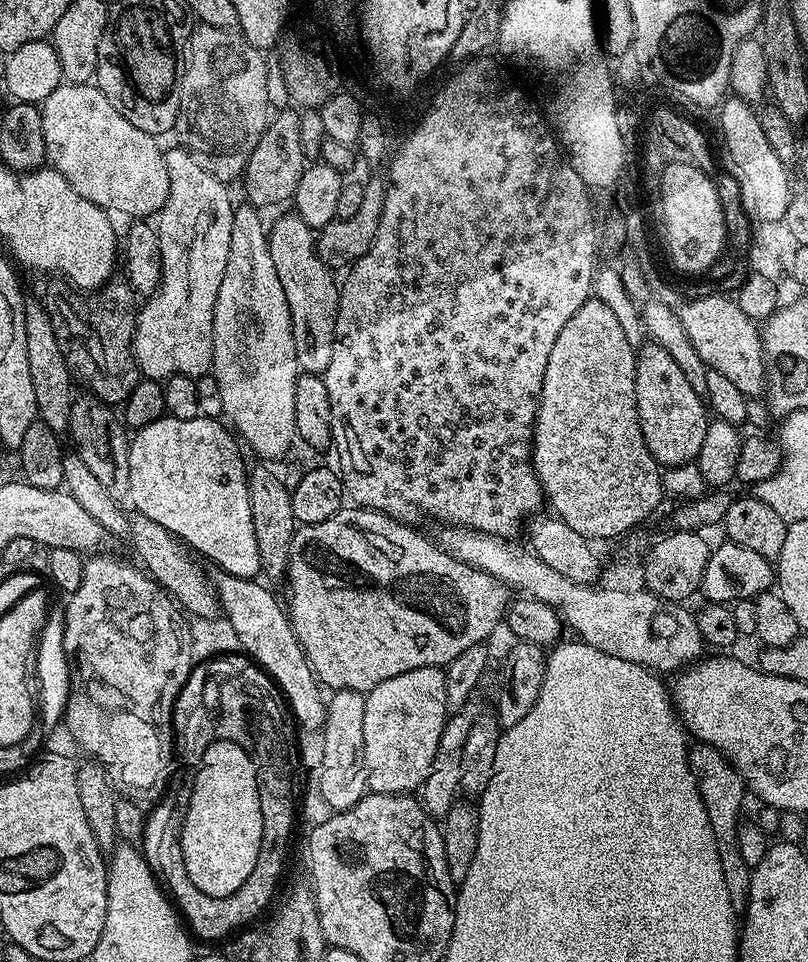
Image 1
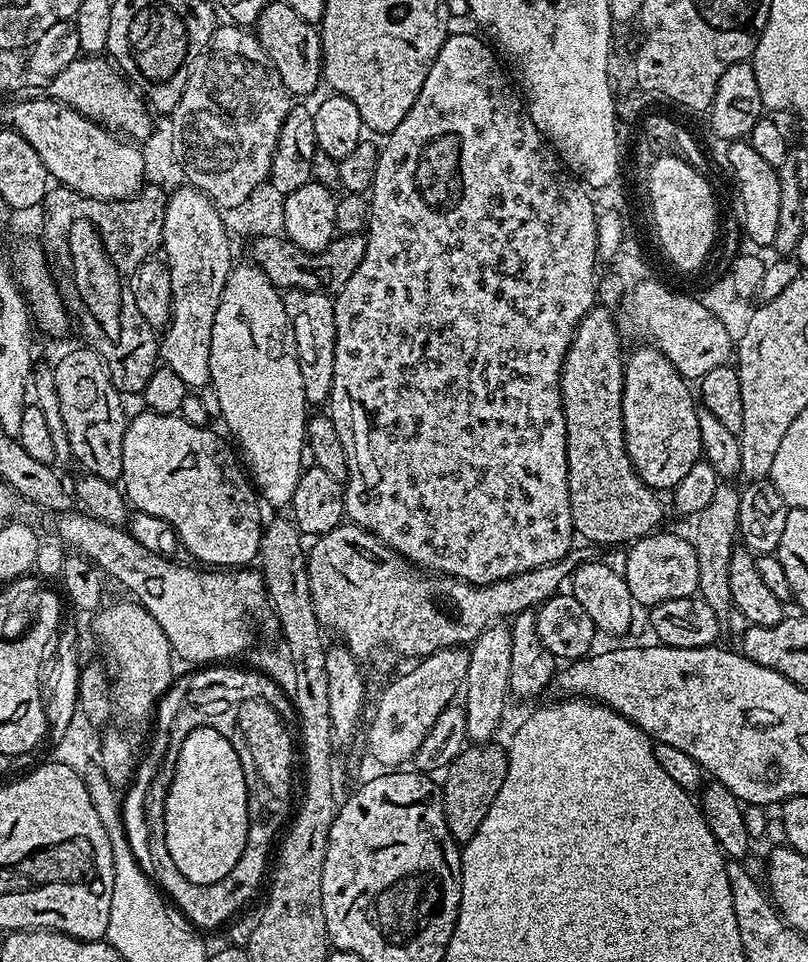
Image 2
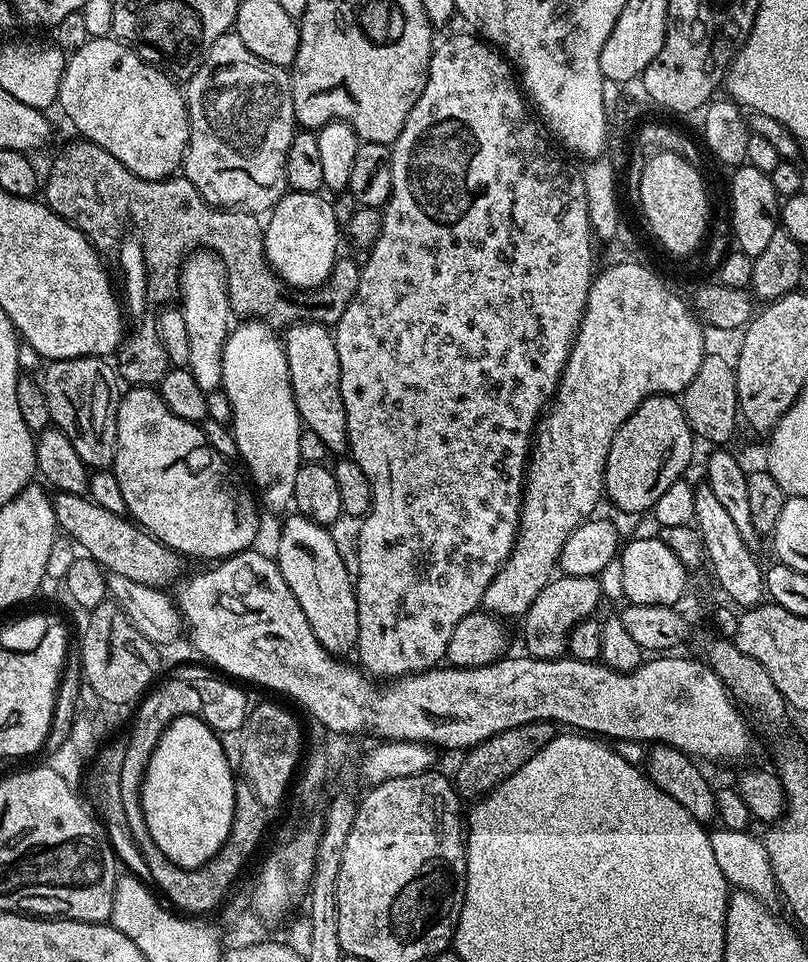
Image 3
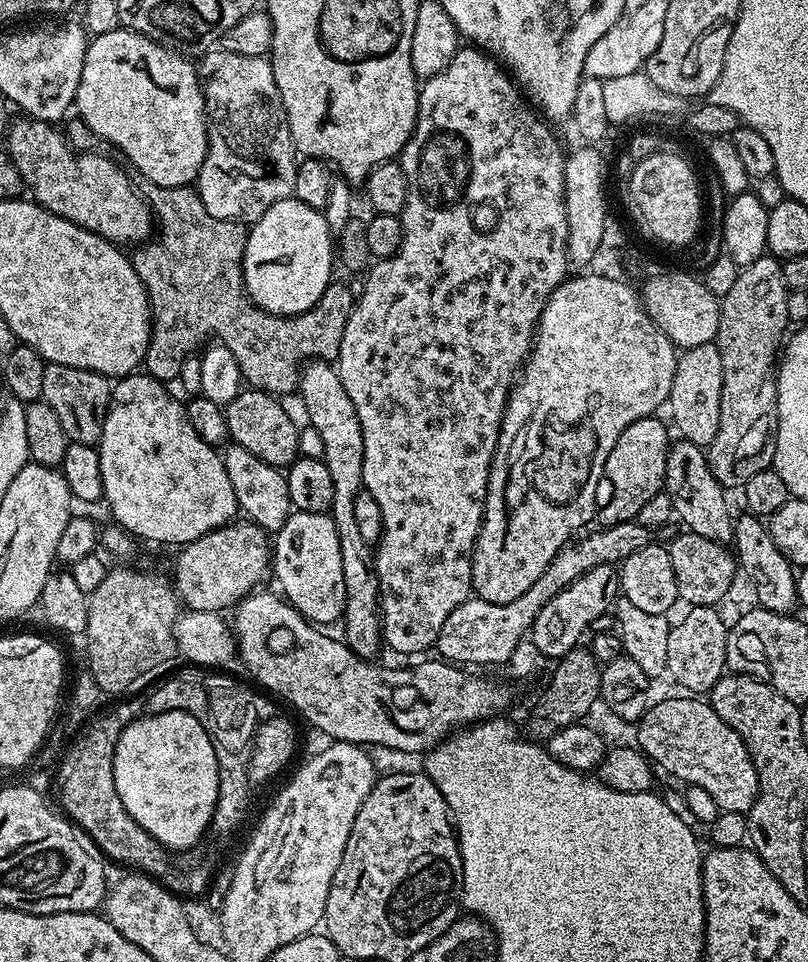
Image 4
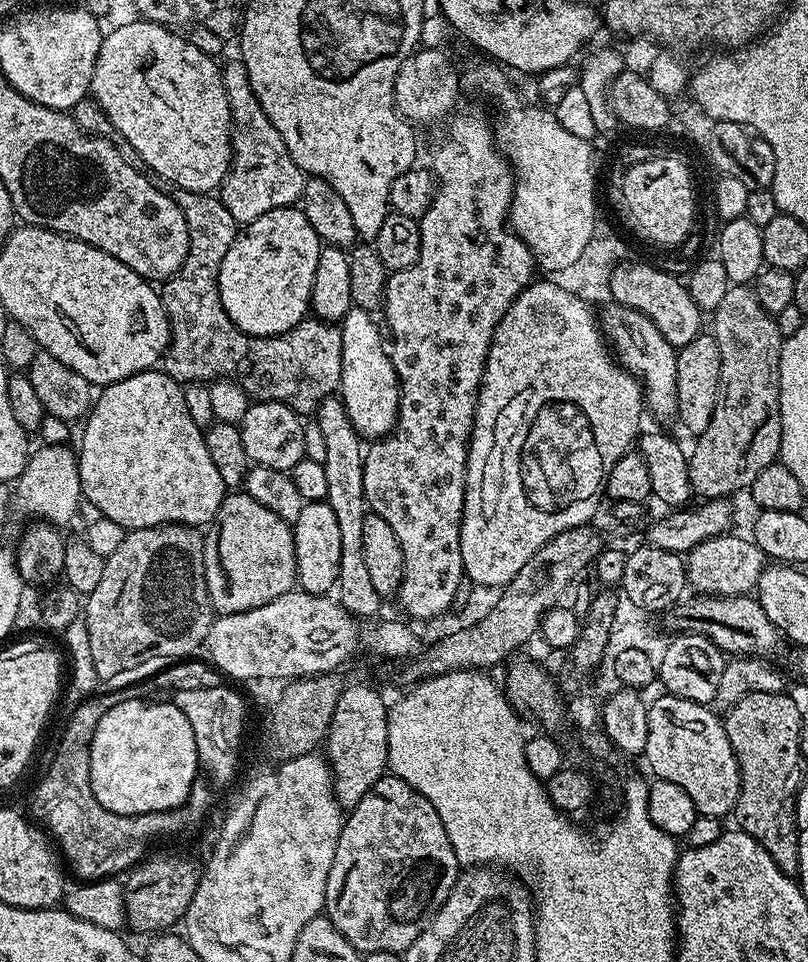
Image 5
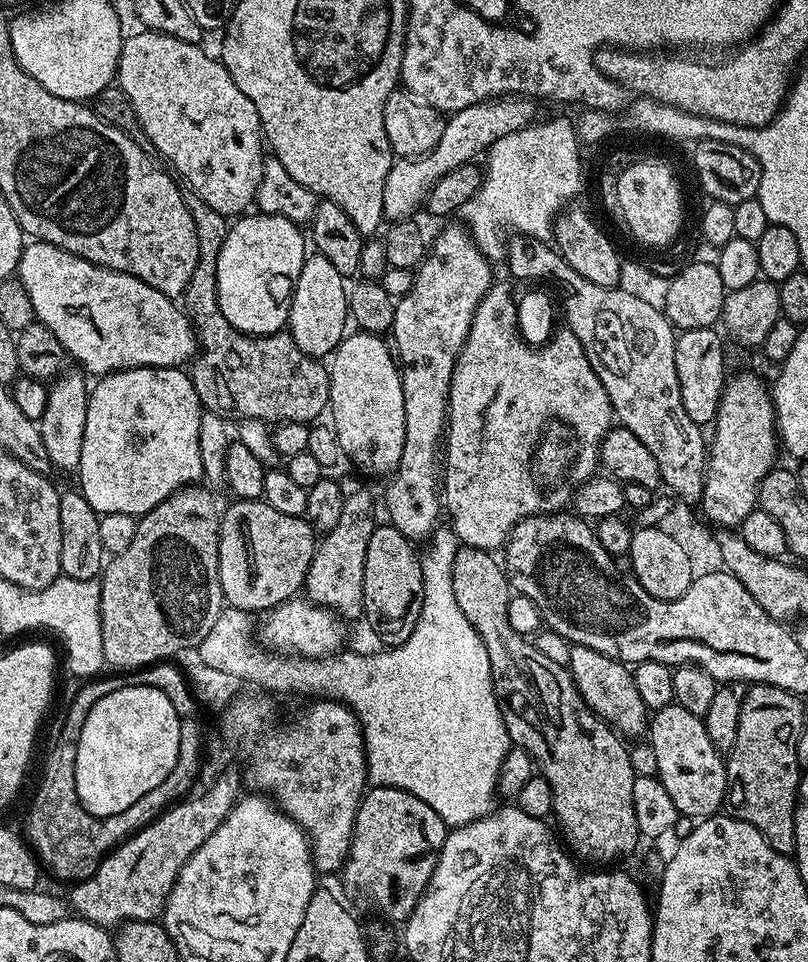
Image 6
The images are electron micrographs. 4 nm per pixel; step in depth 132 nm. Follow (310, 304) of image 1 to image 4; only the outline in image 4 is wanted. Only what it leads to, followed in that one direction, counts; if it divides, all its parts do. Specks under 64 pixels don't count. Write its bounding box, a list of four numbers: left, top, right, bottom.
[298,360,382,658]

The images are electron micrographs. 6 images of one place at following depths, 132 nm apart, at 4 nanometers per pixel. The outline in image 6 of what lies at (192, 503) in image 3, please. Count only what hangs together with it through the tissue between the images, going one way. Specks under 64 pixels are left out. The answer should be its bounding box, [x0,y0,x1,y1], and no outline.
[78,368,203,518]

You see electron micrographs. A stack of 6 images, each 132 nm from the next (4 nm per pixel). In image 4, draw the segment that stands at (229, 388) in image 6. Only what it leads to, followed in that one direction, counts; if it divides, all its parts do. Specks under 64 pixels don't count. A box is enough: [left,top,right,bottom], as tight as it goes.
[130,183,354,398]

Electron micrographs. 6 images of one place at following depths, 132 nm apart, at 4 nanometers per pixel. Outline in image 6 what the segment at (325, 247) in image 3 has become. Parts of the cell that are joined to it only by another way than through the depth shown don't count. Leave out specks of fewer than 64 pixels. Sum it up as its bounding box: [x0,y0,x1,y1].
[216,211,306,336]

